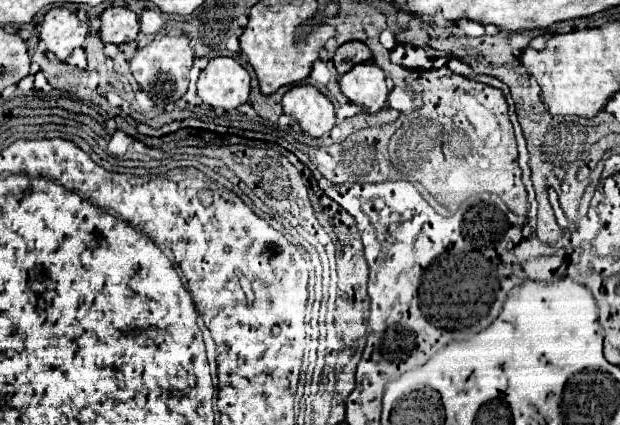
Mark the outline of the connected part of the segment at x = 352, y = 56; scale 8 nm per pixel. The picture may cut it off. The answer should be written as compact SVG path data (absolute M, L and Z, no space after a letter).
M346 42L334 54L334 66L338 74L346 74L356 64L372 60L372 52L364 42Z

